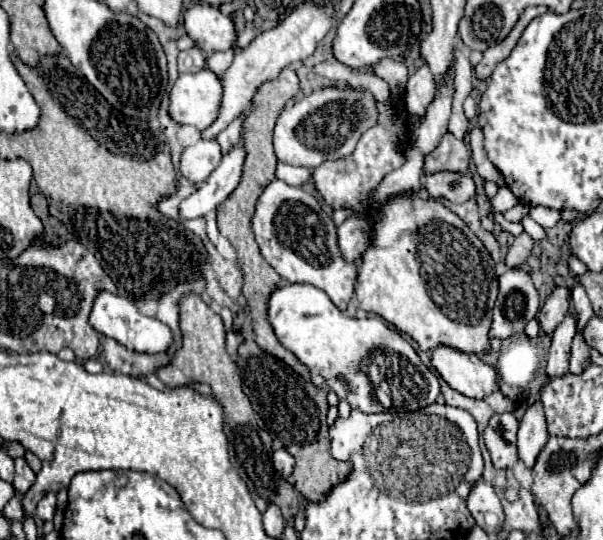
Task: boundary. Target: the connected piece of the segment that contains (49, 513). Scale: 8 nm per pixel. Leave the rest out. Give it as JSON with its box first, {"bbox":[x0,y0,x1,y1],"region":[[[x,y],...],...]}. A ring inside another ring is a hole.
{"bbox":[35,492,57,522],"region":[[[49,492],[49,494],[45,494],[45,498],[41,498],[41,502],[37,504],[35,516],[39,516],[43,522],[53,520],[53,516],[55,516],[55,506],[57,506],[57,494],[55,494],[55,492]]]}

